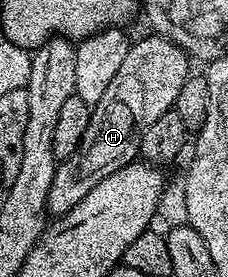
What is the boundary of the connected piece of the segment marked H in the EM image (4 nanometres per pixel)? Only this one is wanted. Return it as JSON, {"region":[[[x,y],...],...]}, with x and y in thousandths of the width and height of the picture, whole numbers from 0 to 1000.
{"region":[[[671,130],[623,134],[575,159],[474,329],[456,329],[439,372],[399,390],[386,473],[368,473],[368,502],[351,502],[342,549],[250,585],[202,736],[224,787],[276,783],[439,646],[474,646],[491,617],[575,596],[614,552],[623,469],[662,437],[702,430],[702,415],[759,397],[789,314],[807,314],[816,282],[838,274],[842,220],[820,181],[741,134]]]}

